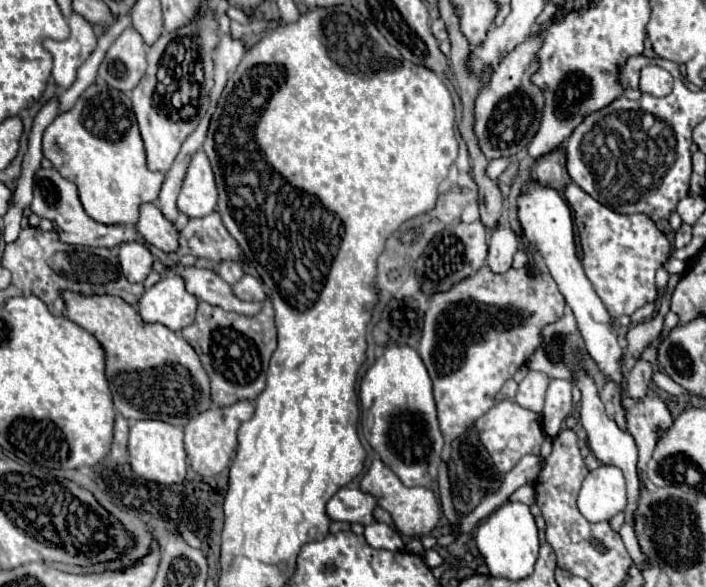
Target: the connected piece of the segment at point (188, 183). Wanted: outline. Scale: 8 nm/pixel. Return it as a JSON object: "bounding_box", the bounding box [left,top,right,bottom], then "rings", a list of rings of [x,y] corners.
{"bounding_box":[177,151,217,217],"rings":[[[197,151],[189,163],[183,189],[177,199],[177,207],[187,217],[205,217],[217,205],[217,187],[209,159],[203,151]]]}

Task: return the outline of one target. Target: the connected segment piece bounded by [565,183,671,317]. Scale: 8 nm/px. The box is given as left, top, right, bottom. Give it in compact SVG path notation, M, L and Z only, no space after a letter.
M575 183L567 185L565 199L575 211L575 223L579 223L579 241L583 249L581 263L585 275L611 317L631 315L645 303L653 303L657 297L655 273L663 263L667 263L671 245L667 237L655 227L651 217L643 213L615 213L595 201Z

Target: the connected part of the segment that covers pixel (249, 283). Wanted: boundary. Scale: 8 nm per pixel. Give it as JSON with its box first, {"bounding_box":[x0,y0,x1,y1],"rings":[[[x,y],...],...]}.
{"bounding_box":[233,275,269,301],"rings":[[[243,275],[241,281],[233,285],[233,291],[243,301],[265,301],[269,297],[263,283],[253,275]]]}

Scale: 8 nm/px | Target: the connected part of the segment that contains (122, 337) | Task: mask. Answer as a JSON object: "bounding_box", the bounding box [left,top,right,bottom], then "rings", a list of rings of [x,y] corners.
{"bounding_box":[63,291,211,427],"rings":[[[63,291],[65,317],[89,331],[105,351],[105,375],[113,395],[115,409],[127,419],[161,419],[177,427],[185,427],[189,419],[197,417],[211,407],[209,379],[199,361],[195,349],[175,331],[163,327],[161,323],[143,323],[139,311],[133,305],[123,303],[115,295],[75,295],[73,291]]]}

